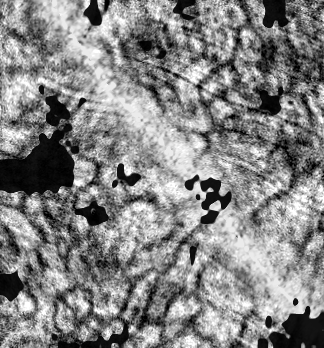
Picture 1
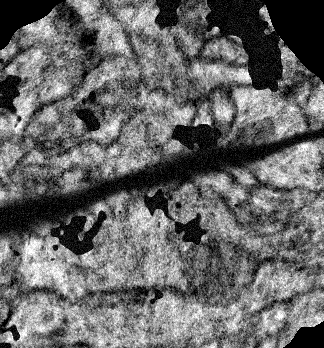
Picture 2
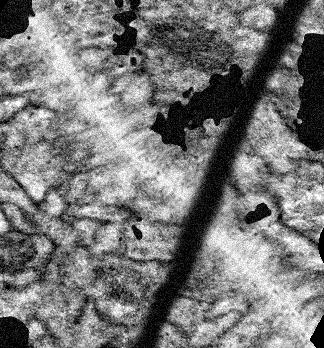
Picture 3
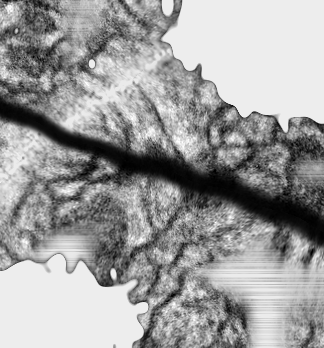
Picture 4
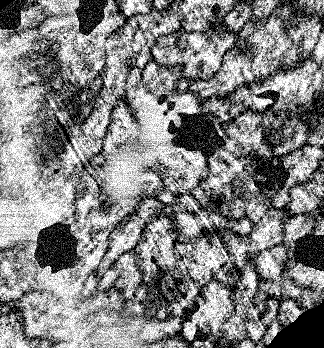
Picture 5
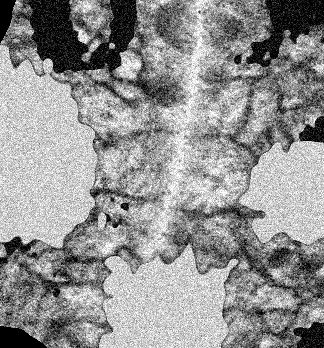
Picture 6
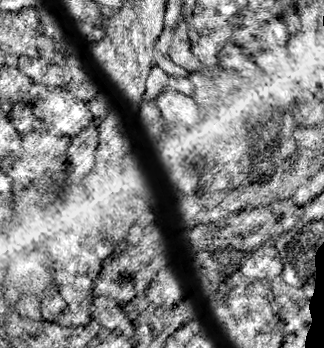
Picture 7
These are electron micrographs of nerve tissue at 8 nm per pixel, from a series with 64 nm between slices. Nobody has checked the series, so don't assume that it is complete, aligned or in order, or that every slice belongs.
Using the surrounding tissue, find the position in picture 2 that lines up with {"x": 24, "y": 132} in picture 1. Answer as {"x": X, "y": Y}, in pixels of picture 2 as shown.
{"x": 126, "y": 50}

